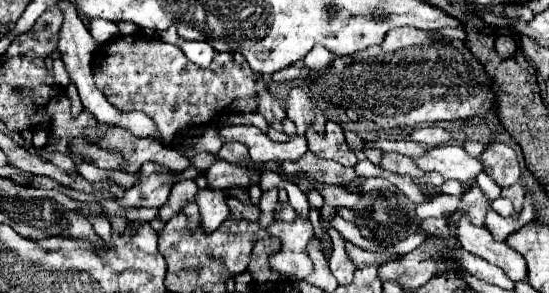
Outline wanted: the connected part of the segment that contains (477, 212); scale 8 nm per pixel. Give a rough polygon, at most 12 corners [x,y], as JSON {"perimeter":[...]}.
{"perimeter":[[475,186],[463,194],[459,210],[483,226],[489,202]]}

